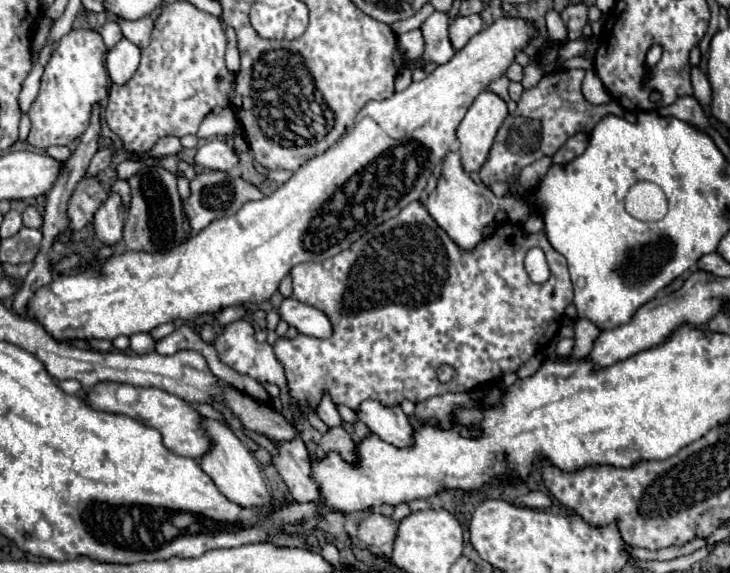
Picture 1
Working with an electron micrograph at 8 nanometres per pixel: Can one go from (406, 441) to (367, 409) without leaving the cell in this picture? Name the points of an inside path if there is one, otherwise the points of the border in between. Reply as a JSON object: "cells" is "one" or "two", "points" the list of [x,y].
{"cells":"one","points":[[406,440]]}

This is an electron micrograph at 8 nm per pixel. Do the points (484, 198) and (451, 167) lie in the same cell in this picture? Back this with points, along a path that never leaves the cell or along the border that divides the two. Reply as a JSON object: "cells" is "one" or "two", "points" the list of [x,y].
{"cells":"one","points":[[470,199]]}

